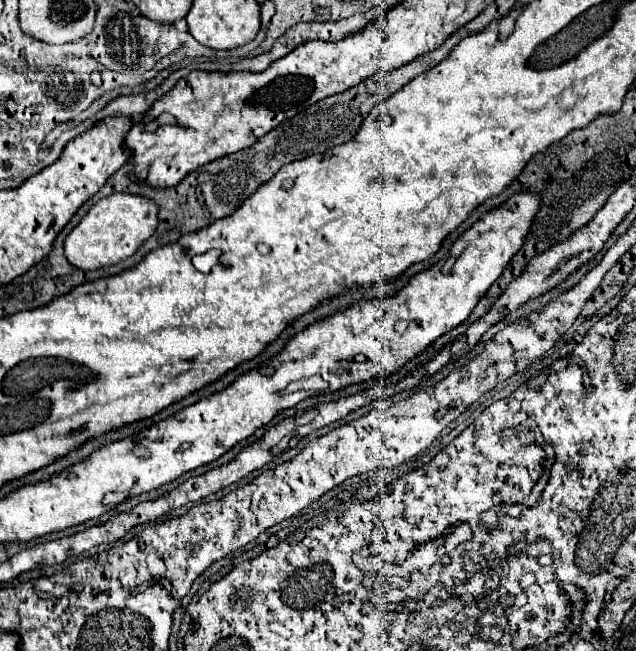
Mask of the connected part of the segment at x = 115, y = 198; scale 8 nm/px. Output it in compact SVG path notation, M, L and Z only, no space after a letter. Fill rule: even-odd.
M113 192L91 206L87 216L65 238L67 260L81 270L97 270L129 258L159 226L159 204L141 194Z

